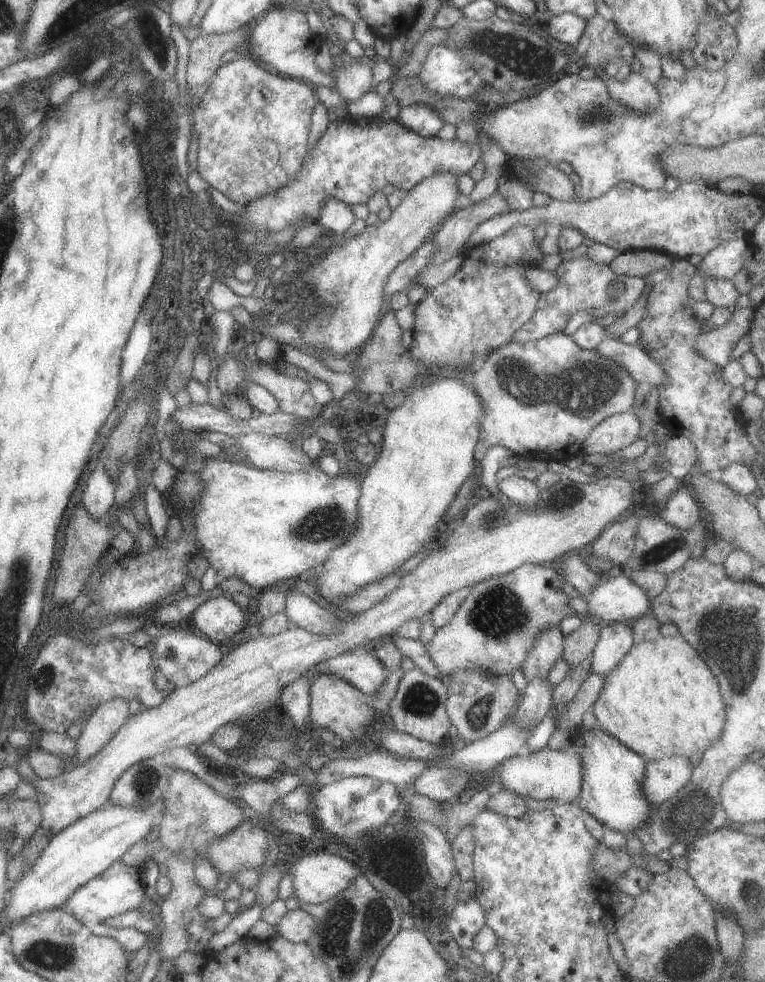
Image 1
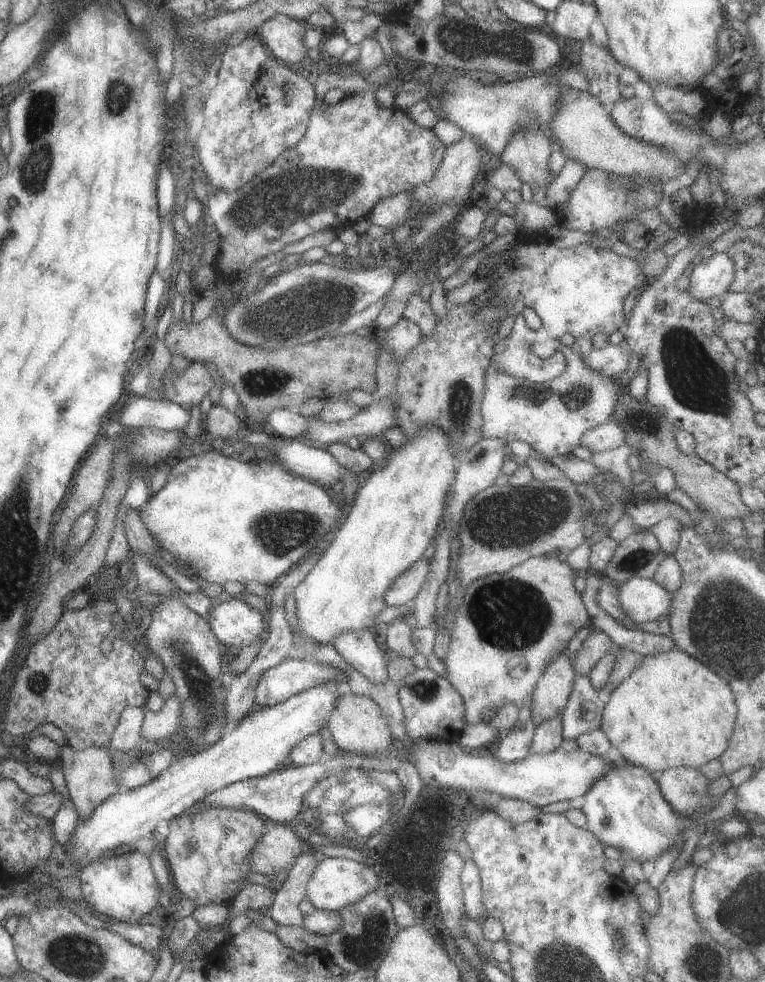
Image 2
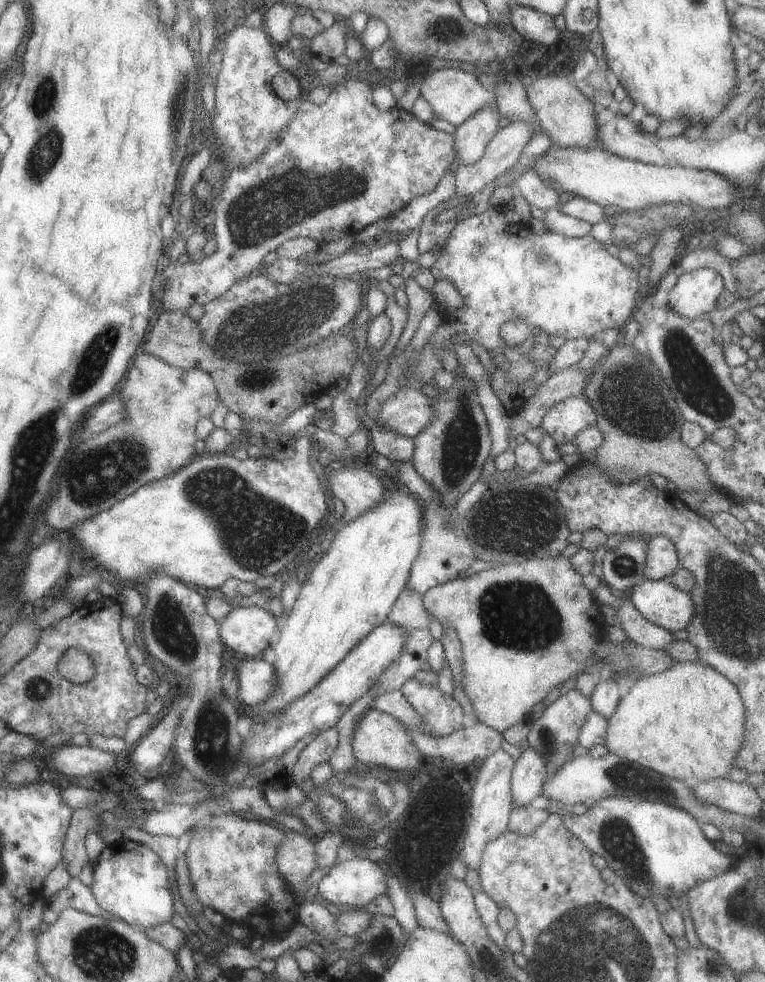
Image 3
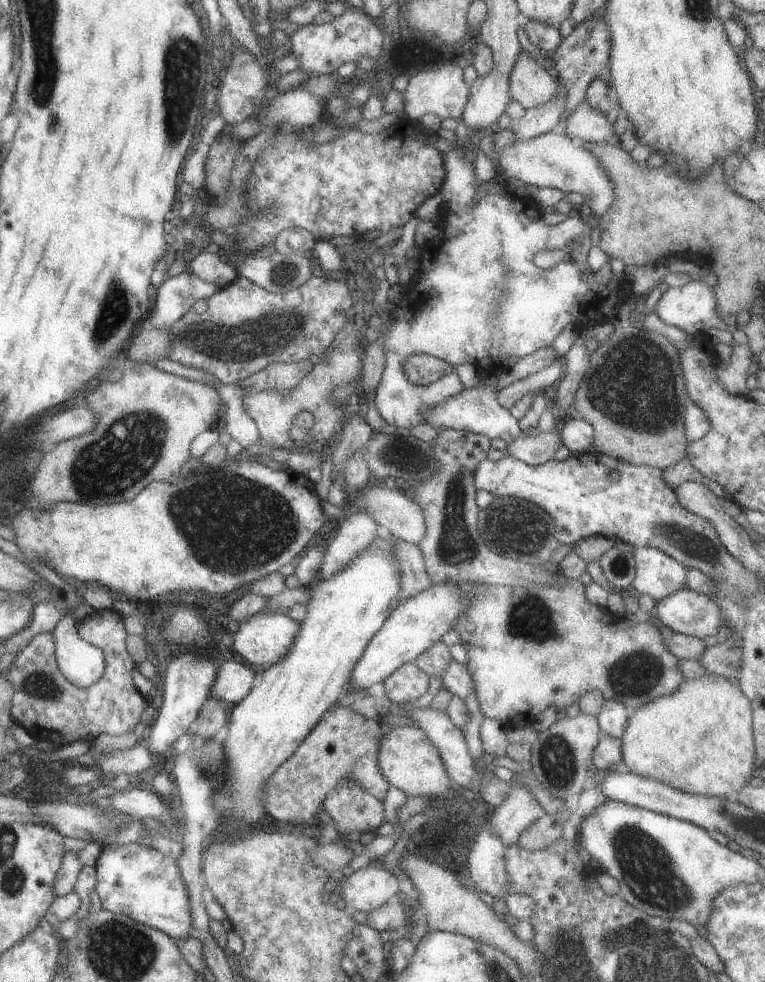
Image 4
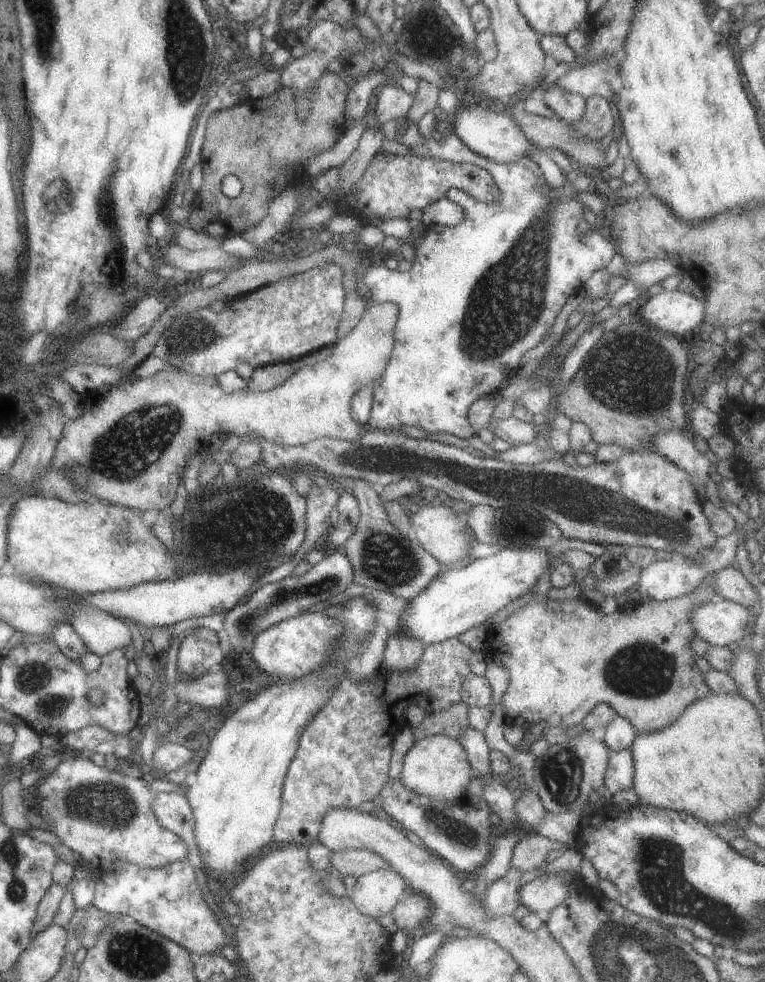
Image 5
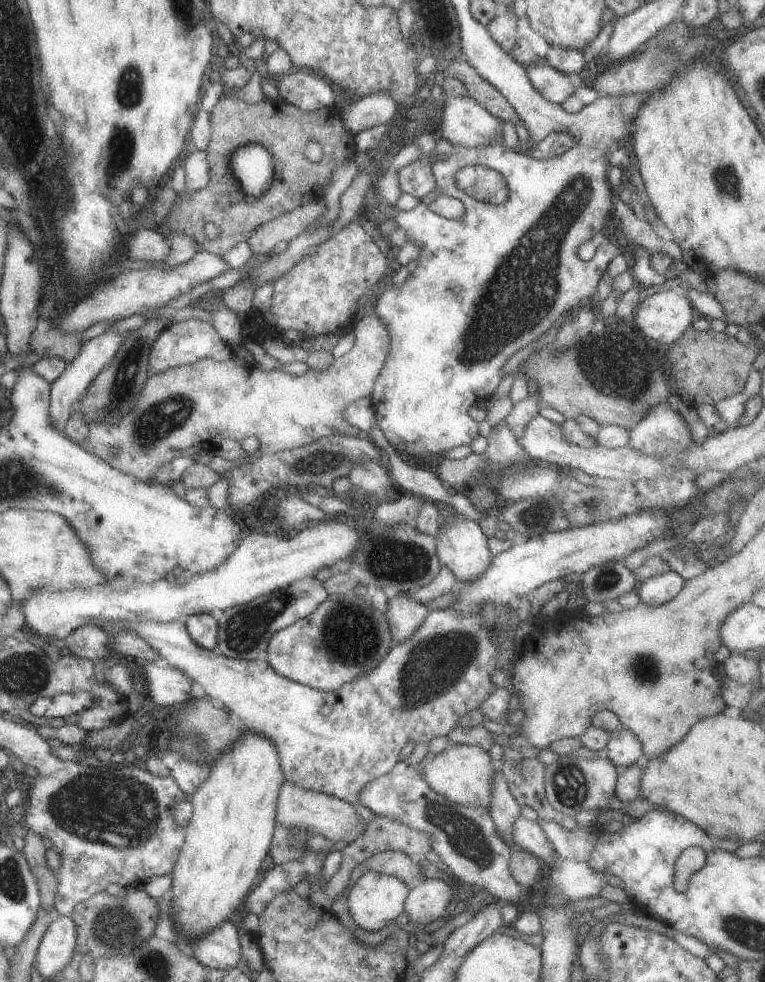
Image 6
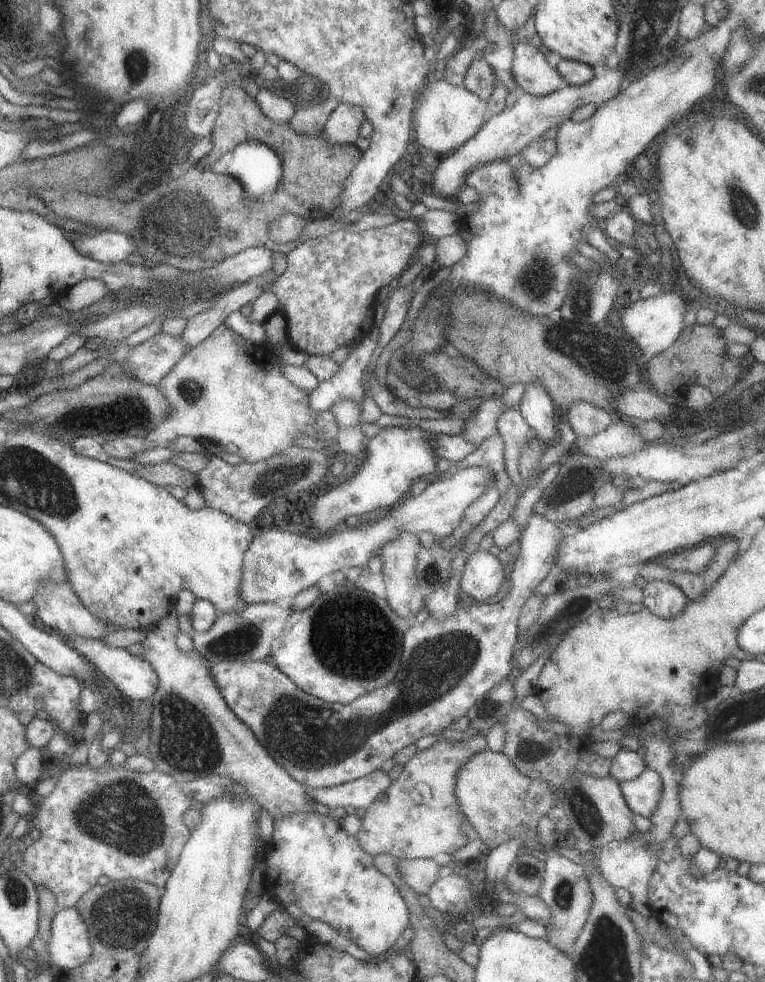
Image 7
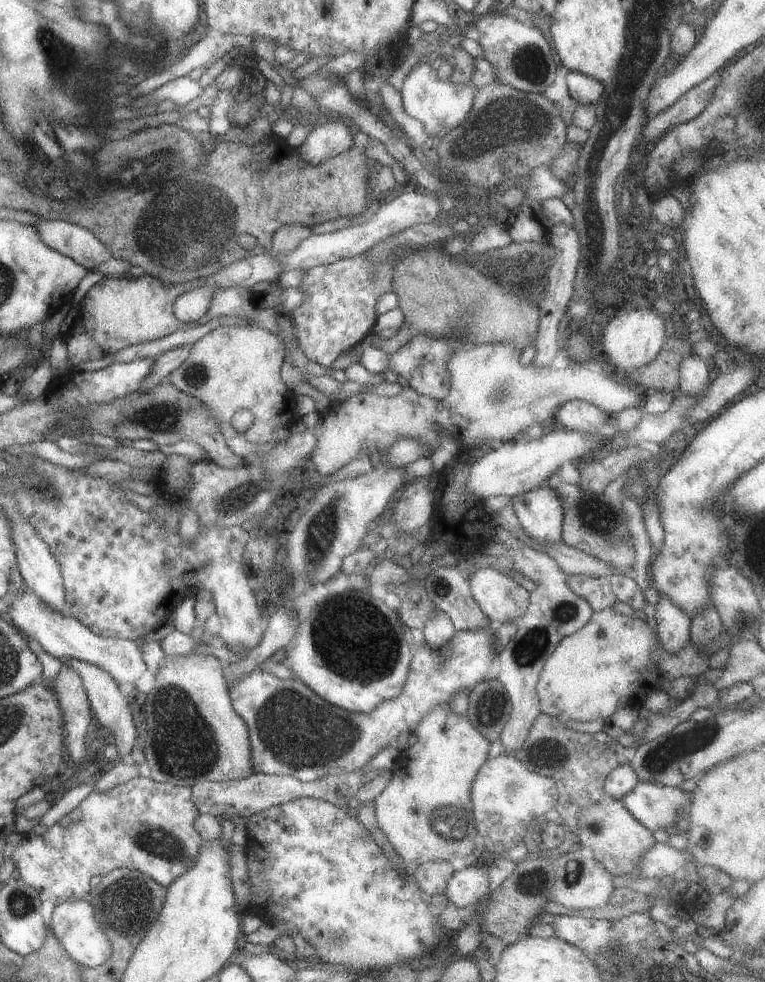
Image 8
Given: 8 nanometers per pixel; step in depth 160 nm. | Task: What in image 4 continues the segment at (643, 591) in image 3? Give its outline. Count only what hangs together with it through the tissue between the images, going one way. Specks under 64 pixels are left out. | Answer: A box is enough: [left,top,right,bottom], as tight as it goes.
[652,589,723,639]

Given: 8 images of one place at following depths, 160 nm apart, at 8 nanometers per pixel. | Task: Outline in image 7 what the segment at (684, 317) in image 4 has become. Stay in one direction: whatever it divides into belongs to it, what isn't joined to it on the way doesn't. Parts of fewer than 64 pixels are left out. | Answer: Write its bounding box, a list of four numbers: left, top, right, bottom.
[621,289,687,359]

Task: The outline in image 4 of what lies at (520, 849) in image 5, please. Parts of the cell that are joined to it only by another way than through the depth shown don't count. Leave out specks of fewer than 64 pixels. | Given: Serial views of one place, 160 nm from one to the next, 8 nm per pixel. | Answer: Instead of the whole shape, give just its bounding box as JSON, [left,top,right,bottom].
[516,813,562,850]

